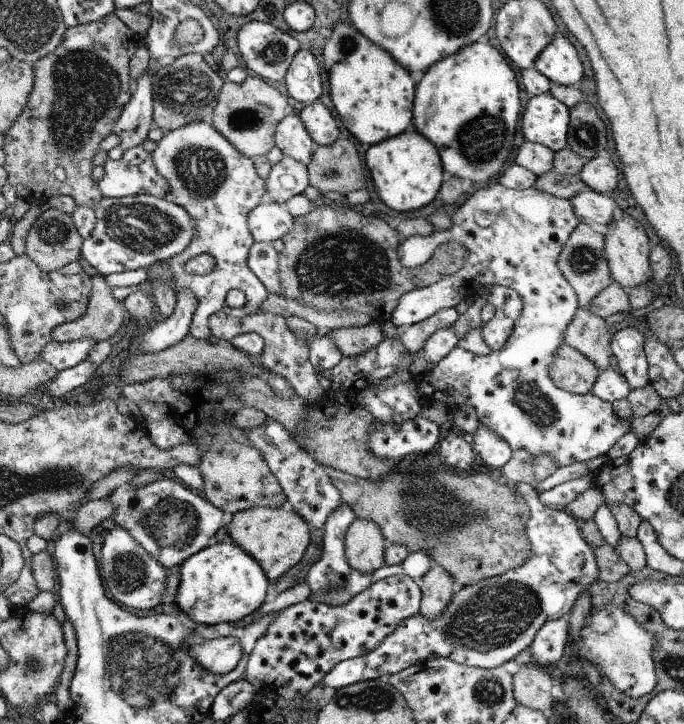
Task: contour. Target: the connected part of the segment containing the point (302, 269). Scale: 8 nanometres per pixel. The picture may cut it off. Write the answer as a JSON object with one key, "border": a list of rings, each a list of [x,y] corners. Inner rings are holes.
{"border":[[[318,205],[306,216],[295,217],[294,228],[284,234],[281,240],[284,250],[279,253],[280,295],[298,301],[317,311],[354,311],[367,314],[372,321],[388,322],[406,292],[432,286],[445,276],[456,274],[466,262],[466,248],[456,240],[447,241],[434,248],[433,256],[422,266],[409,269],[402,266],[398,258],[401,237],[397,229],[392,229],[384,220],[374,216],[364,216],[336,206]]]}

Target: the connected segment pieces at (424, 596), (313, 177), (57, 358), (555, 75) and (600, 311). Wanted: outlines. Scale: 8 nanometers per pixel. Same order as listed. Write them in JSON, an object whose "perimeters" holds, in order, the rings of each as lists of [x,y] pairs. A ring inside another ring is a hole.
{"perimeters":[[[[432,563],[424,576],[418,579],[421,587],[421,601],[419,613],[434,620],[440,612],[446,610],[457,587],[454,578],[440,565]]],[[[344,138],[332,146],[319,146],[311,158],[308,185],[323,192],[356,192],[366,189],[366,176],[358,150],[353,142]]],[[[52,340],[47,344],[47,348],[43,351],[40,359],[52,364],[54,368],[63,371],[78,366],[81,362],[88,359],[91,354],[92,347],[95,346],[95,340],[77,340],[68,342],[58,342]]],[[[560,32],[555,34],[554,40],[536,56],[534,62],[534,68],[538,72],[551,82],[562,86],[580,86],[580,80],[584,76],[582,66],[584,64],[580,62],[576,48]]],[[[616,281],[610,282],[600,294],[592,299],[590,306],[588,306],[588,310],[601,319],[608,318],[612,314],[618,314],[618,312],[626,312],[630,308],[628,291],[622,289]]]]}

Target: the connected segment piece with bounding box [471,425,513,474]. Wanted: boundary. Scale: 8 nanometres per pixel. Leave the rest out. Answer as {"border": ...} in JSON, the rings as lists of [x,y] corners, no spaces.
{"border":[[[482,425],[474,432],[472,440],[471,445],[478,456],[479,463],[494,468],[494,474],[513,457],[510,445],[500,436],[496,436],[496,432]]]}

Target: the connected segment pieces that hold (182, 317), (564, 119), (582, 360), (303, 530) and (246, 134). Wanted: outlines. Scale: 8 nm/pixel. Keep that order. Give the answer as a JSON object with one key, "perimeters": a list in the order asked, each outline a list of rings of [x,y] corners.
{"perimeters":[[[[178,290],[174,312],[166,321],[155,322],[138,341],[142,355],[170,348],[189,334],[192,316],[198,310],[198,298],[192,290]]],[[[552,93],[532,97],[521,121],[525,141],[543,144],[554,152],[567,147],[570,109]]],[[[562,343],[557,352],[551,379],[560,389],[585,395],[591,392],[599,373],[598,367],[587,356]]],[[[252,507],[237,512],[226,525],[228,536],[248,556],[252,556],[264,571],[270,583],[276,583],[288,570],[296,566],[304,556],[312,529],[293,510],[286,508]]],[[[250,73],[241,83],[226,81],[223,84],[209,121],[240,154],[255,160],[274,148],[276,125],[286,116],[286,106],[286,96],[262,77]]]]}

